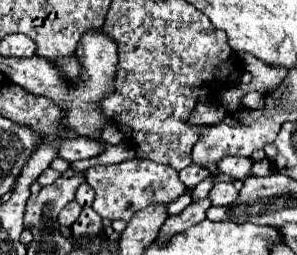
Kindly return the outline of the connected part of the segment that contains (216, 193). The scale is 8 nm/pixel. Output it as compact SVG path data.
M215 183L209 193L209 199L213 205L229 205L237 199L237 189L231 183Z

